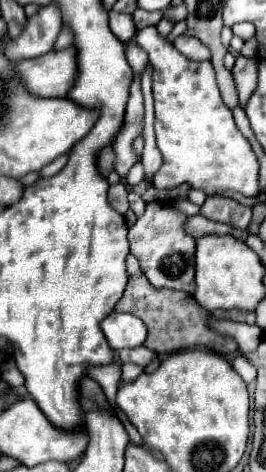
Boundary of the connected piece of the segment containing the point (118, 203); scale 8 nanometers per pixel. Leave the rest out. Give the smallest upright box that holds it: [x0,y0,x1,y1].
[109,183,129,215]

